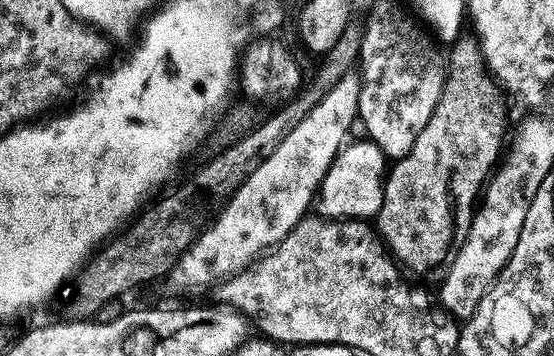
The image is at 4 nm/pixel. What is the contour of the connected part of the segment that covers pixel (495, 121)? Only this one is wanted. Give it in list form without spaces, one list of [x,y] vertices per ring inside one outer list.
[[[459,37],[449,47],[446,83],[440,100],[428,124],[424,124],[420,136],[416,136],[416,144],[412,144],[409,152],[389,167],[382,188],[382,203],[376,215],[378,236],[394,262],[403,271],[411,270],[418,278],[430,278],[433,274],[442,276],[453,264],[468,236],[484,183],[491,177],[504,148],[501,138],[506,132],[506,106],[502,103],[504,91],[487,70],[477,37],[466,37]]]

